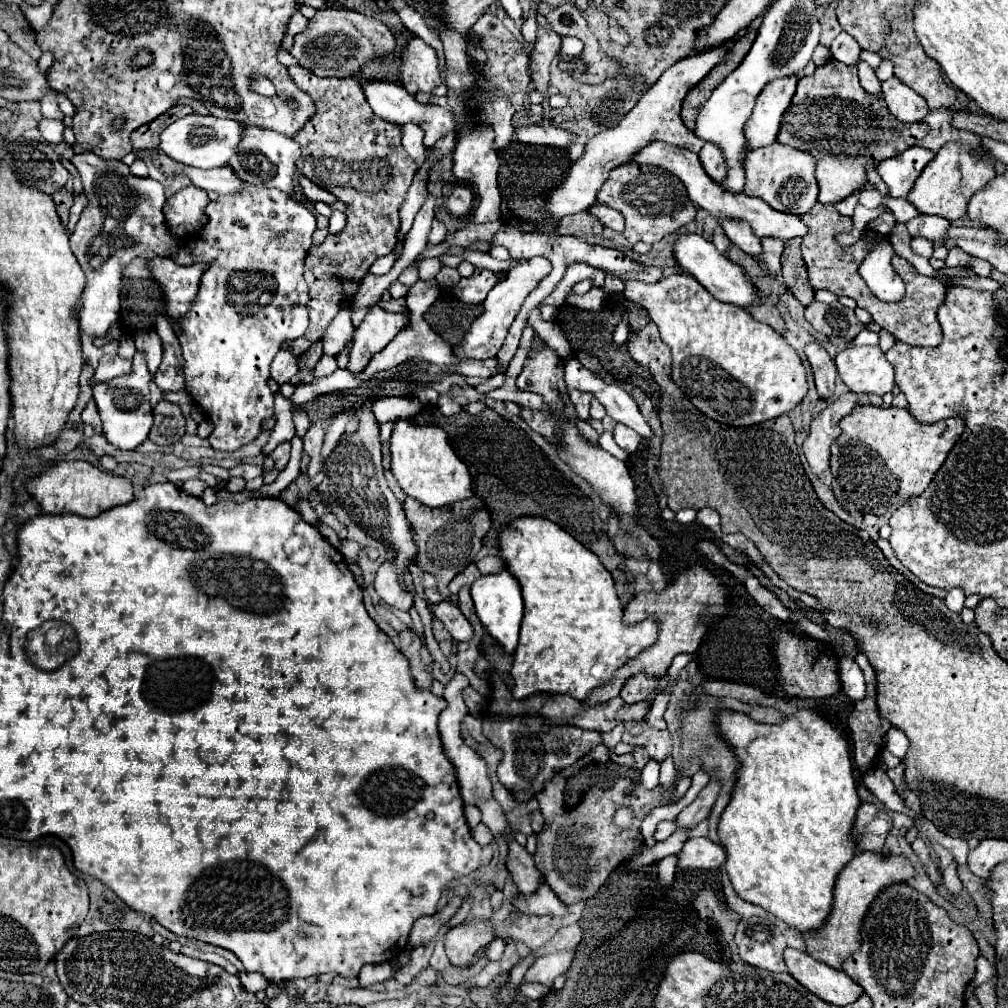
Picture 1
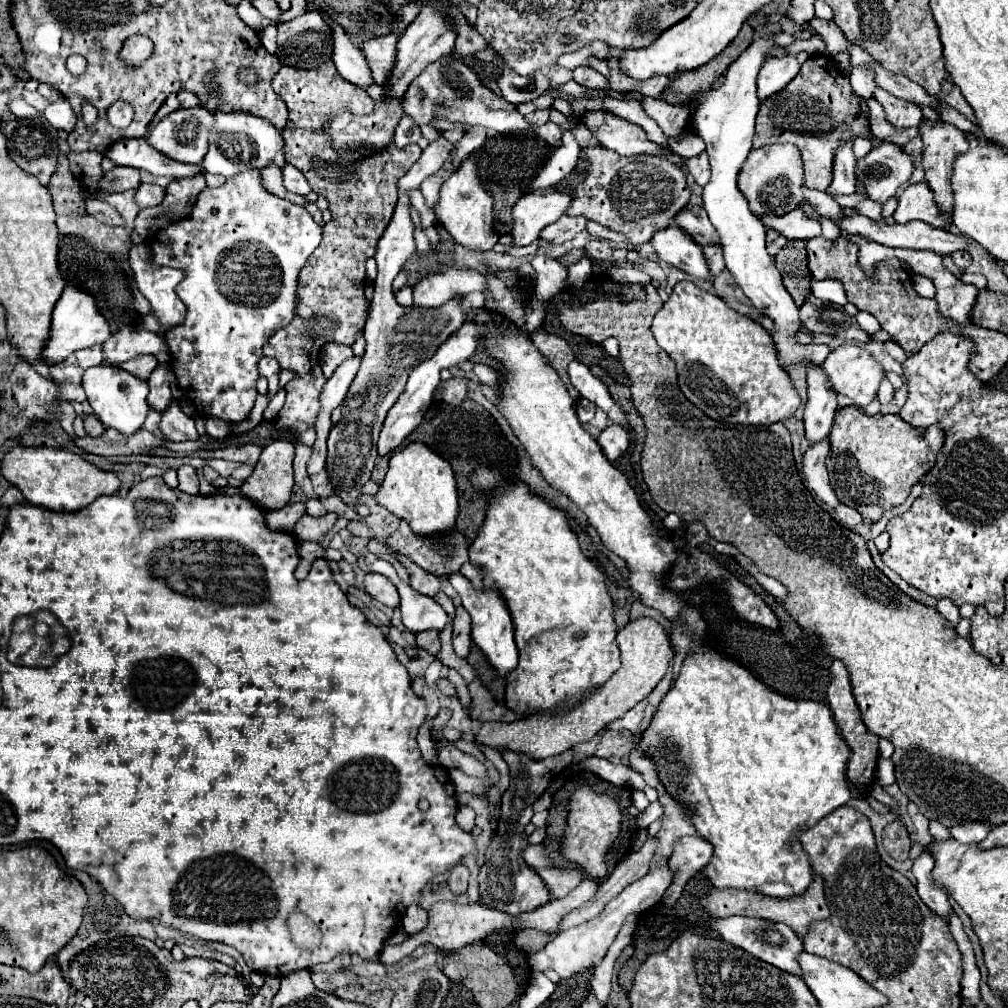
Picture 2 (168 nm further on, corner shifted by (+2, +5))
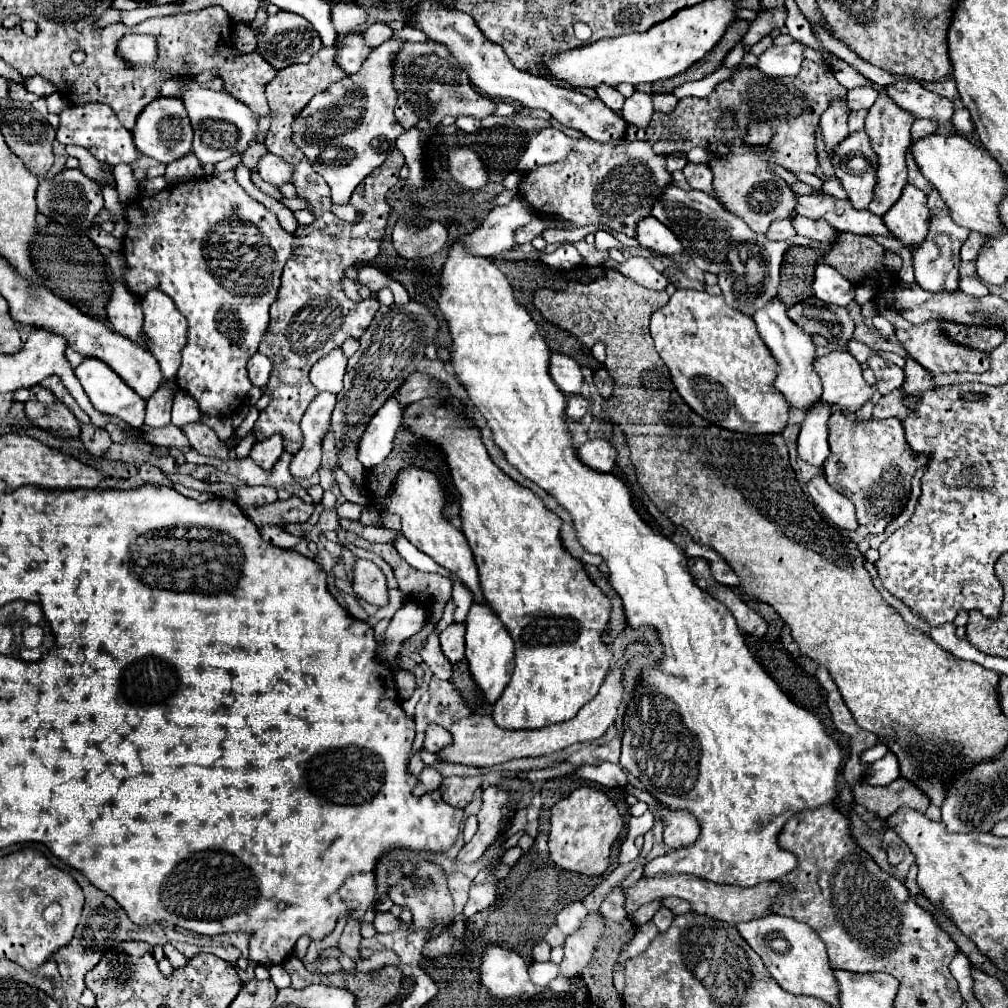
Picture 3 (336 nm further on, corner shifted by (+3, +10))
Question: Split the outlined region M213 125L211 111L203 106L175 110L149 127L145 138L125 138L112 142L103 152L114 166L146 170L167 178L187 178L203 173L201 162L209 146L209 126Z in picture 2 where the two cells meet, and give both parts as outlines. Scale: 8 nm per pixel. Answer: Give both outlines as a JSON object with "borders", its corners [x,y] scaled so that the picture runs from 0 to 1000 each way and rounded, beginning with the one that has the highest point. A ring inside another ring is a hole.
{"borders":[[[[201,105],[193,107],[182,107],[174,109],[163,115],[153,126],[148,126],[145,133],[145,141],[157,152],[187,164],[199,164],[200,158],[204,155],[207,145],[207,125],[211,124],[209,110]]],[[[124,137],[111,141],[102,151],[102,156],[109,157],[113,165],[145,169],[149,173],[166,177],[186,177],[201,172],[199,164],[187,164],[174,161],[157,152],[144,137]]]]}

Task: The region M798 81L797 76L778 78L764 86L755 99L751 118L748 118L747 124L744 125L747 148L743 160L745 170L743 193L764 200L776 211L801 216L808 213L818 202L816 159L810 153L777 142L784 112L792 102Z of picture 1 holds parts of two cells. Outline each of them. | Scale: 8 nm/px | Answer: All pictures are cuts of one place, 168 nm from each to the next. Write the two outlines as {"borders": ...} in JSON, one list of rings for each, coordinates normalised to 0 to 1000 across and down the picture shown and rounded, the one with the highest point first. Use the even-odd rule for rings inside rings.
{"borders":[[[[777,76],[765,80],[752,93],[741,123],[738,137],[741,139],[739,153],[771,141],[778,111],[789,94],[793,76]]],[[[768,141],[743,150],[737,159],[739,183],[737,191],[758,198],[776,211],[791,214],[802,211],[812,200],[813,186],[810,178],[810,158],[804,152],[777,142]]]]}

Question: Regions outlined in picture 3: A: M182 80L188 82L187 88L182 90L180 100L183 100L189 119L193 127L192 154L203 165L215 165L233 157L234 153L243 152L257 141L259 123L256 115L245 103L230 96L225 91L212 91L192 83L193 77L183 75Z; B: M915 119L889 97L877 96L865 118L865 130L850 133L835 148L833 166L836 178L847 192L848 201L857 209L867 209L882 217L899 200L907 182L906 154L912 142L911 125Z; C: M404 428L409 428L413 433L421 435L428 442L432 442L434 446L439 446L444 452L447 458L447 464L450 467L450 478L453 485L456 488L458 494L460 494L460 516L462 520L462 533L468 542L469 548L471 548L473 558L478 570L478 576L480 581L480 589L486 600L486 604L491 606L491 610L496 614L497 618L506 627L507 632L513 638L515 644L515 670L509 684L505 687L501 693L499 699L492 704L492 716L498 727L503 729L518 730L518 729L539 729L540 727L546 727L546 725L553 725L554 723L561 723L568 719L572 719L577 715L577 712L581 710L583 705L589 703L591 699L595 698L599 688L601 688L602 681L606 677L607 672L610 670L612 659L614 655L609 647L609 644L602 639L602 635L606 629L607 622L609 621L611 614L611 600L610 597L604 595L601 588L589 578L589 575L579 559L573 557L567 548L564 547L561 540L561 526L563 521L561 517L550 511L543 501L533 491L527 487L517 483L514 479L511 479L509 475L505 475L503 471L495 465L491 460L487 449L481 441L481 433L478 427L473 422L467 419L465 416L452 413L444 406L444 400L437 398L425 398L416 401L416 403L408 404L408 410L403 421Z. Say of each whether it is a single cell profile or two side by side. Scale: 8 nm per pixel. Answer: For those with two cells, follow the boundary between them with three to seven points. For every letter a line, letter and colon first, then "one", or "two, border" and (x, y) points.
A: one
B: two, border (865, 130), (870, 140), (871, 148), (878, 157), (877, 180), (872, 200), (868, 207)
C: one

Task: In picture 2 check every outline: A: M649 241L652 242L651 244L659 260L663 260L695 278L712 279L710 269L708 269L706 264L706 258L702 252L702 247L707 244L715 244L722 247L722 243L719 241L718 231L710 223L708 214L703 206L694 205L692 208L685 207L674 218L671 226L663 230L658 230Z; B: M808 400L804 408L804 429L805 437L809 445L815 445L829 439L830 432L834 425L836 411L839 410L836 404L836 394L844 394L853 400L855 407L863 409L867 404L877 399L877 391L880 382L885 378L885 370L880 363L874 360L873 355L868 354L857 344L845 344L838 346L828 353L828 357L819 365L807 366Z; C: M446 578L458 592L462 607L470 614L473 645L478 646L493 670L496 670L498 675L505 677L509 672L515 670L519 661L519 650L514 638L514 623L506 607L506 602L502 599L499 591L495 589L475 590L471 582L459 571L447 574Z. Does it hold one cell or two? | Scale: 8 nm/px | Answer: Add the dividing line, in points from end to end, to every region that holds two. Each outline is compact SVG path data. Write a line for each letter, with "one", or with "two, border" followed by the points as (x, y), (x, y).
A: two, border (673, 224), (681, 228), (701, 247)
B: two, border (821, 364), (821, 369), (831, 388), (836, 393)
C: one

